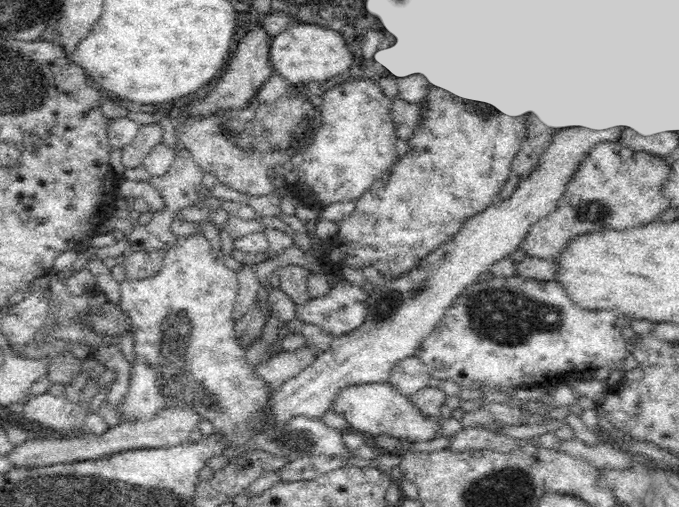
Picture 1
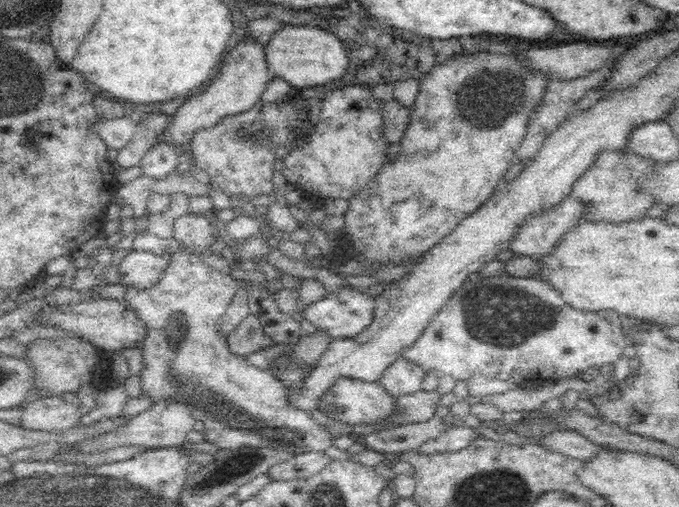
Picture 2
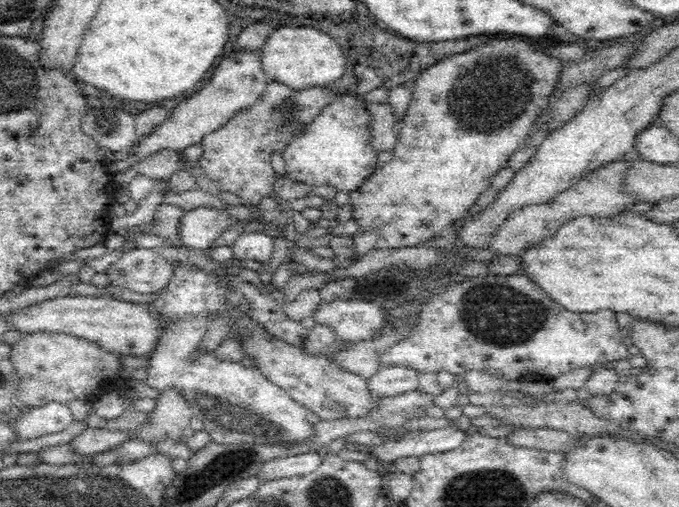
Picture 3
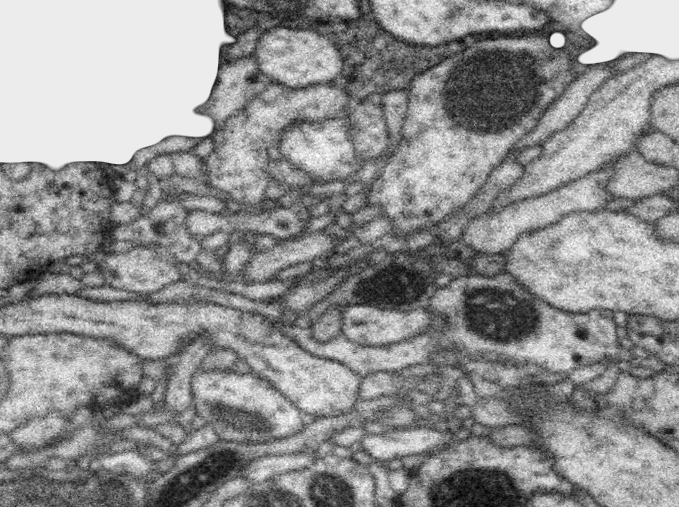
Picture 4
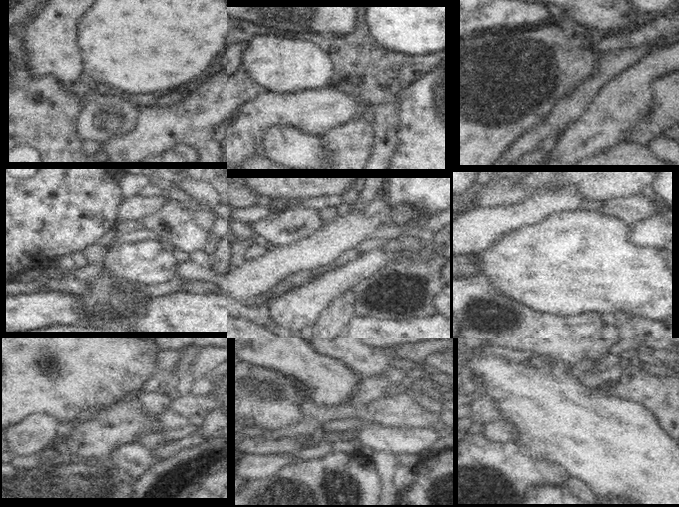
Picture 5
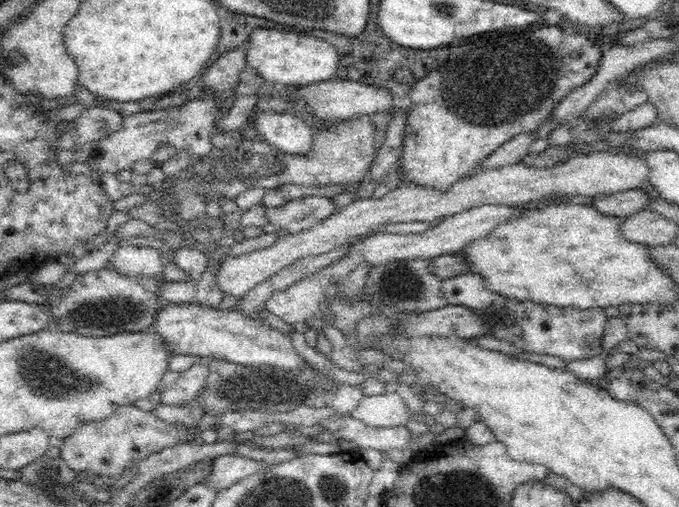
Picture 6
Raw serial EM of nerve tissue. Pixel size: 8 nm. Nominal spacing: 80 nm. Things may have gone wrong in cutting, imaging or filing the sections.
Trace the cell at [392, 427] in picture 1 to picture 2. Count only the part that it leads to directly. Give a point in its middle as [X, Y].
[352, 402]

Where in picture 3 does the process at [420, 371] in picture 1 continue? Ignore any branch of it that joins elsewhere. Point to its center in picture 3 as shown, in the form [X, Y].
[392, 380]

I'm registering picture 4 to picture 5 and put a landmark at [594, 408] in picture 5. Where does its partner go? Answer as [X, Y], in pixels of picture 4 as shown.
[589, 411]

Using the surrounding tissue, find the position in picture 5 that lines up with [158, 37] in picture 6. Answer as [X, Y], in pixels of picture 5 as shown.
[166, 30]

